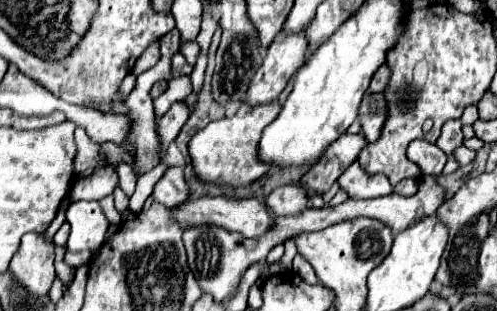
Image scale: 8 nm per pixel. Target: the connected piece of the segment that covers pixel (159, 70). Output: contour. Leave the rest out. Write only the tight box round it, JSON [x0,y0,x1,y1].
[125,29,179,173]

